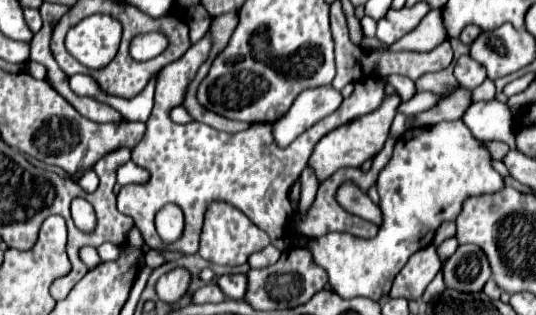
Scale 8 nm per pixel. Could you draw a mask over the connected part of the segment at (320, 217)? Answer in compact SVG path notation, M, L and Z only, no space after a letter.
M344 169L344 171L336 171L336 175L332 175L332 177L328 177L324 183L320 183L320 189L318 189L318 193L316 193L316 199L314 199L314 203L310 205L310 209L304 213L304 215L294 215L292 217L292 233L296 233L296 235L302 235L302 237L310 237L310 239L314 239L314 237L322 237L322 235L326 235L326 233L330 233L330 231L342 231L342 233L350 233L350 235L356 235L356 237L374 237L376 233L378 233L378 225L374 225L374 223L370 223L370 221L364 221L364 219L360 219L360 217L356 217L356 215L350 215L348 211L344 211L338 203L336 203L336 199L334 199L334 195L336 195L336 189L340 187L340 183L342 181L346 181L346 179L356 179L358 181L358 177L360 177L360 169Z

